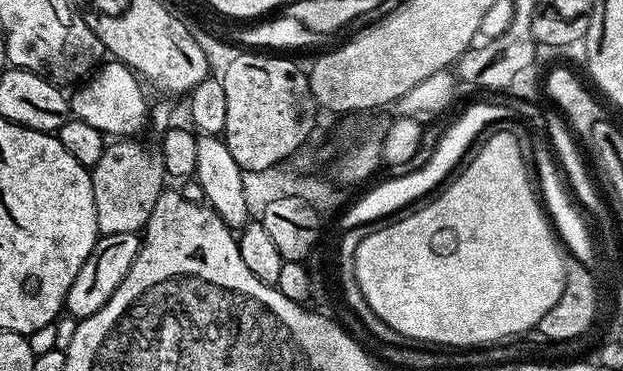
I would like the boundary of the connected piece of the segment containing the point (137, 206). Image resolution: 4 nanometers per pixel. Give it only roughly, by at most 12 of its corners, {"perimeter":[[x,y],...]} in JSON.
{"perimeter":[[107,143],[90,170],[101,235],[145,229],[168,175],[158,148]]}

